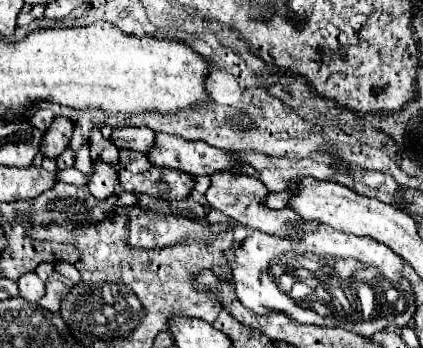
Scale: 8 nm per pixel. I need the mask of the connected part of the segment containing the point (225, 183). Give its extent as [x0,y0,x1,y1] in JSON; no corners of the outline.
[205,172,301,236]

